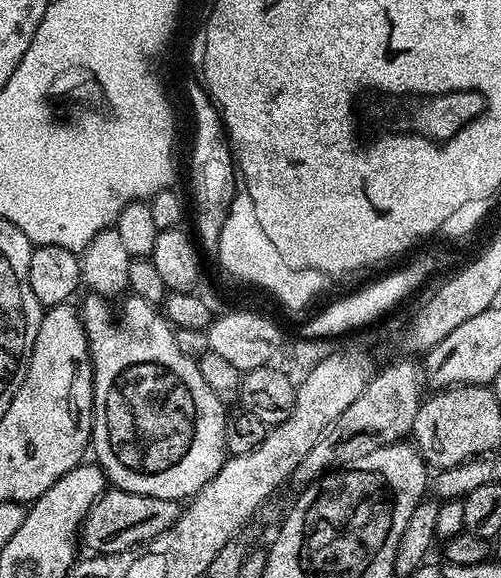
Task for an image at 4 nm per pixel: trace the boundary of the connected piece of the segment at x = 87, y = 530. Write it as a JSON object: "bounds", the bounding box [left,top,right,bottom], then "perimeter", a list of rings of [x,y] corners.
{"bounds":[81,488,181,554],"perimeter":[[[114,488],[104,491],[95,502],[83,522],[81,540],[97,554],[116,554],[119,551],[134,549],[155,539],[176,522],[181,506],[176,499],[125,493]]]}

